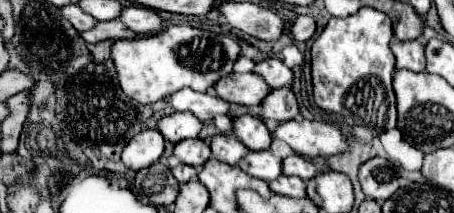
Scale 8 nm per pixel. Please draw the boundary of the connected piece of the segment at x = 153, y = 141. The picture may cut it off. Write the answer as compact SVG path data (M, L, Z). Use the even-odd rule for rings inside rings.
M147 129L137 133L127 147L123 149L123 163L133 169L145 169L149 165L153 165L165 151L165 139L161 137L161 133L157 129Z

